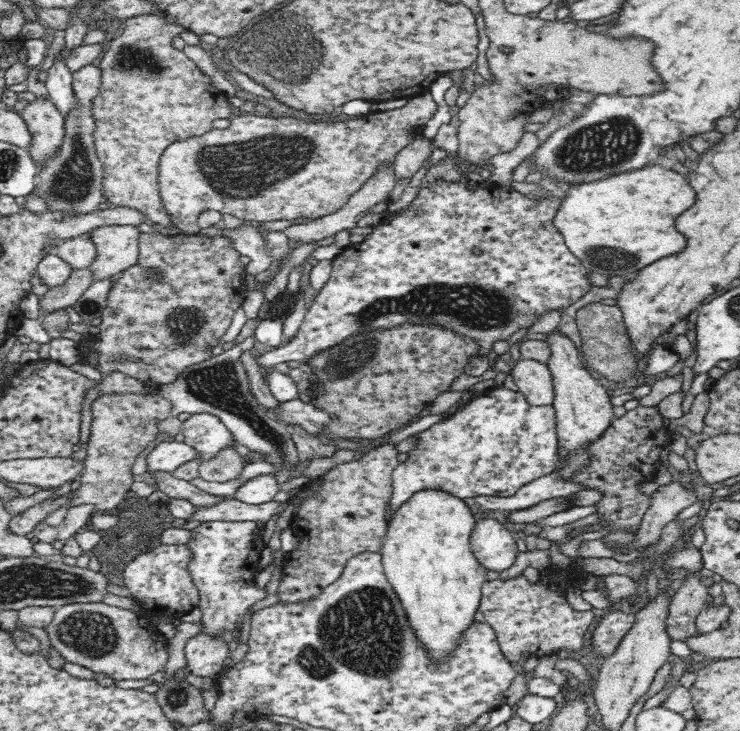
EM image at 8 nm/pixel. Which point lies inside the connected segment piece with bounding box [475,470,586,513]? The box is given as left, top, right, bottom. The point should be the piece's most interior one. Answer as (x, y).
(552, 485)

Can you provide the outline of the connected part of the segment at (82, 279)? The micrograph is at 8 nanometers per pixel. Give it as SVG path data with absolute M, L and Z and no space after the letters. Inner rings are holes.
M74 269L61 285L48 289L43 299L39 301L44 312L43 316L67 306L73 307L92 283L94 283L94 273L90 269Z

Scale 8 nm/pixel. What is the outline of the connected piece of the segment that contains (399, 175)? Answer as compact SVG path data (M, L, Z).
M422 135L415 137L412 142L401 148L392 164L395 180L412 179L423 166L422 162L430 156L430 152L432 152L431 140Z

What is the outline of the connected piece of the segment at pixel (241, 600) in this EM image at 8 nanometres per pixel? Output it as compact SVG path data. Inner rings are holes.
M211 521L204 523L201 523L200 526L197 528L194 528L192 530L192 540L188 542L185 546L190 549L190 553L192 553L192 560L190 560L190 563L188 563L188 572L189 576L192 577L192 583L196 585L196 589L198 589L198 593L200 593L198 607L201 610L201 632L204 634L207 634L208 636L223 636L224 632L226 630L229 630L231 633L236 632L236 626L239 626L239 630L242 630L241 621L244 620L244 614L246 614L246 610L252 606L255 602L258 602L258 600L262 600L263 598L267 597L267 590L256 588L255 586L255 576L258 570L261 568L258 566L260 563L260 556L262 554L262 551L267 548L263 542L263 539L261 538L261 526L257 524L256 522L228 522L228 521Z

